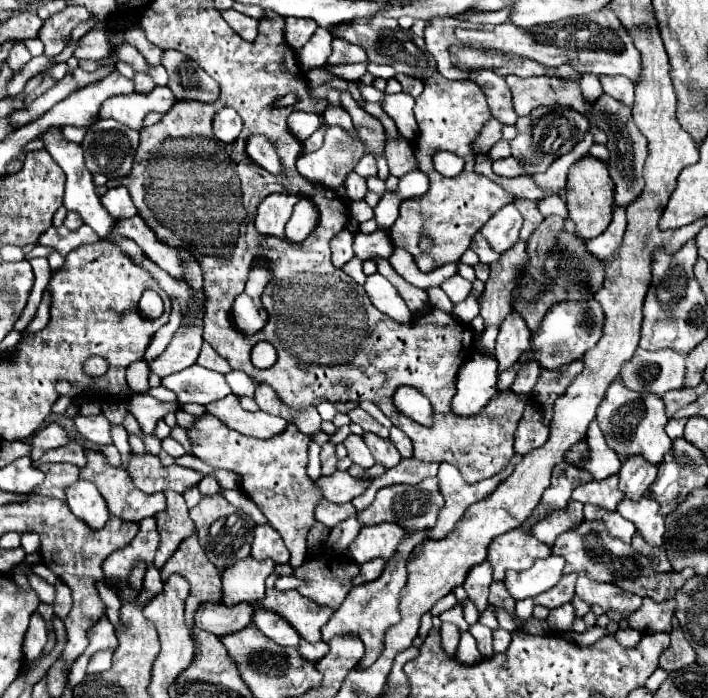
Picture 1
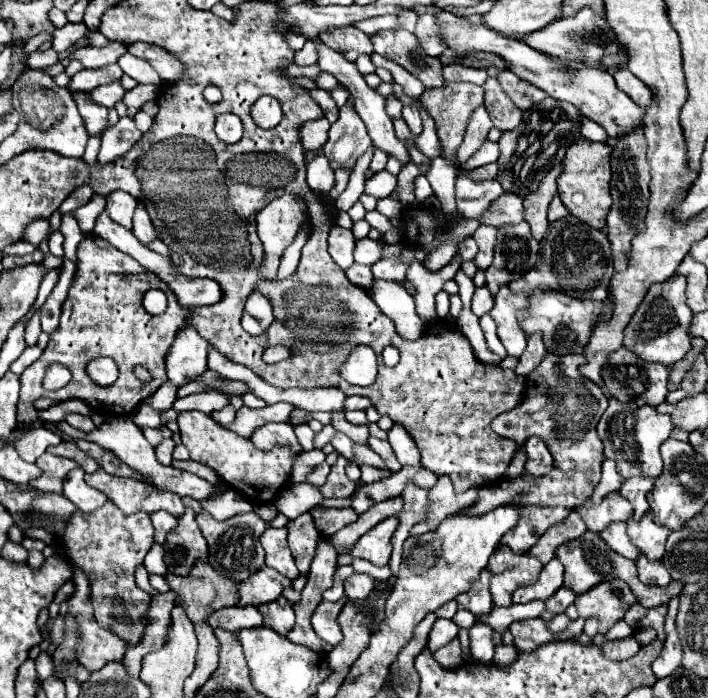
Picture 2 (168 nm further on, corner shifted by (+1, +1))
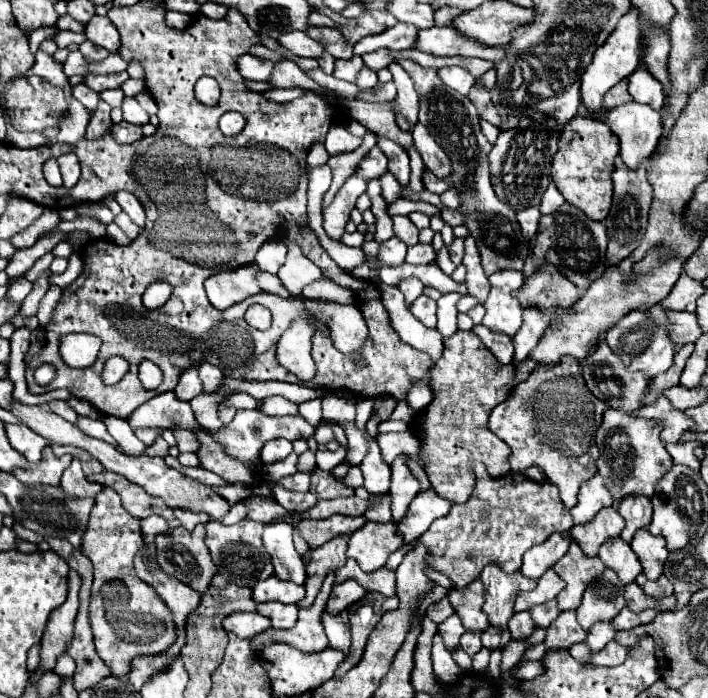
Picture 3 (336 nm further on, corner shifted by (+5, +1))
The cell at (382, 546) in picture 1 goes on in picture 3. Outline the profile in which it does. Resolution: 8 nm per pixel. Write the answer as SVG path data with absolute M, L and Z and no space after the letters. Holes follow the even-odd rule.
M366 522L348 542L346 556L354 558L364 572L382 568L388 556L404 544L394 522Z

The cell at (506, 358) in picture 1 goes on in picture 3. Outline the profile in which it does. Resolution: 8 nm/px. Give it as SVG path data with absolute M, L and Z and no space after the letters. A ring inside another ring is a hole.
M502 270L490 276L492 288L488 300L484 302L486 316L482 322L486 328L490 328L492 332L502 332L508 338L514 338L522 324L522 308L516 298L516 292L520 290L522 282L522 272L514 270Z

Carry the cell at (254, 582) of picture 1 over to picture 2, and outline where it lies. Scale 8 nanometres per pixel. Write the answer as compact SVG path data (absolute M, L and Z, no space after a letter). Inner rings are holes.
M266 566L260 572L256 572L252 578L240 582L238 586L240 586L238 606L258 606L280 598L282 590L290 588L292 582Z

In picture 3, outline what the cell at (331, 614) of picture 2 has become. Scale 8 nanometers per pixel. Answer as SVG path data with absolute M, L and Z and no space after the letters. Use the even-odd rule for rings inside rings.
M324 610L322 626L326 630L330 648L348 654L350 650L350 630L348 630L348 612L342 610L340 614L330 614Z

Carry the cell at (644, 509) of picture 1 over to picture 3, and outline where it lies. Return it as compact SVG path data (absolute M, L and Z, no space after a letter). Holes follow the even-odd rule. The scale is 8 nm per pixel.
M646 528L638 530L630 542L632 550L636 552L638 560L642 562L644 574L650 580L656 580L662 574L664 568L664 560L668 558L668 550L666 550L666 542L662 536L654 536L650 534Z

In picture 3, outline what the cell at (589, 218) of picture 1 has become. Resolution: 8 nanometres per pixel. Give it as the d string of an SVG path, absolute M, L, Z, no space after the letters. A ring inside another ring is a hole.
M576 116L562 128L558 152L552 160L552 180L568 204L582 210L590 220L604 220L610 210L612 200L612 180L610 172L614 158L618 154L618 138L608 130L608 126L596 118Z

